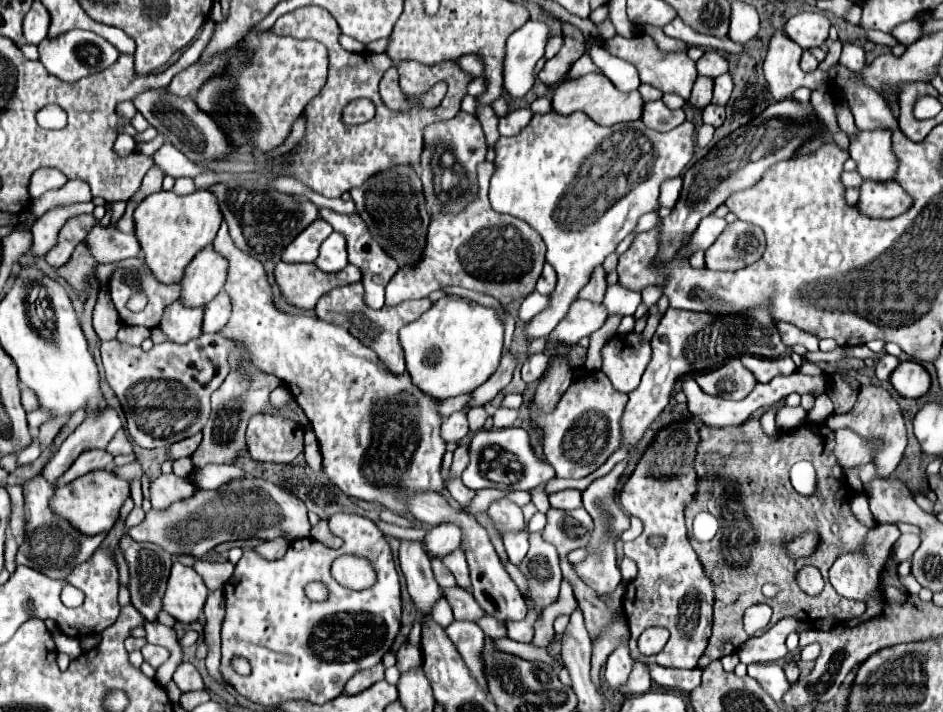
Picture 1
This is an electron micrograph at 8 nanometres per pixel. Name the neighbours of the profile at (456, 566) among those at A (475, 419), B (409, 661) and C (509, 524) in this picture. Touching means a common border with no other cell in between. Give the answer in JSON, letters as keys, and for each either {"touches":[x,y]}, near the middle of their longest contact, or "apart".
{"A":"apart","B":"apart","C":"apart"}

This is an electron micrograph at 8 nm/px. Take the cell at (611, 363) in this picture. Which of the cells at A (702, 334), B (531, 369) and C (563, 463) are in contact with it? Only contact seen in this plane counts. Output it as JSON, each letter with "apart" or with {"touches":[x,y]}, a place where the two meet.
{"A":{"touches":[641,376]},"B":"apart","C":{"touches":[611,383]}}

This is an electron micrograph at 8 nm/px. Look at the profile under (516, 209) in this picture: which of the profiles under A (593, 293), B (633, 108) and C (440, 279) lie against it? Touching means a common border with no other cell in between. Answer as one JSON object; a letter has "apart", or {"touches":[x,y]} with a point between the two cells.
{"A":{"touches":[587,281]},"B":{"touches":[593,119]},"C":{"touches":[514,216]}}

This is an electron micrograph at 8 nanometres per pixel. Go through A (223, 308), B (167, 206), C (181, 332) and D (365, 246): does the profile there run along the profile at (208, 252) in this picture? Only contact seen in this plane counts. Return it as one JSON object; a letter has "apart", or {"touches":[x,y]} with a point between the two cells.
{"A":{"touches":[213,297]},"B":{"touches":[192,258]},"C":{"touches":[189,306]},"D":"apart"}

